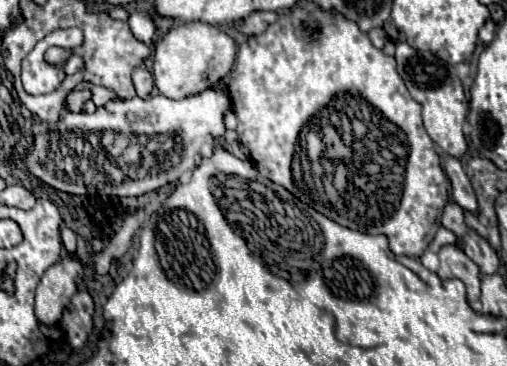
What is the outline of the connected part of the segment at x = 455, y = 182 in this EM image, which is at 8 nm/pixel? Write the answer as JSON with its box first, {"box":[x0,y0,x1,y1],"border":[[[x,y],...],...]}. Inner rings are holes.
{"box":[440,154,478,212],"border":[[[440,154],[442,158],[442,166],[444,166],[444,172],[448,174],[450,182],[452,182],[452,202],[456,202],[458,206],[462,206],[464,210],[470,210],[470,212],[476,212],[478,206],[476,206],[476,196],[474,196],[474,190],[470,188],[470,180],[460,164],[458,158],[450,156],[450,154]]]}

